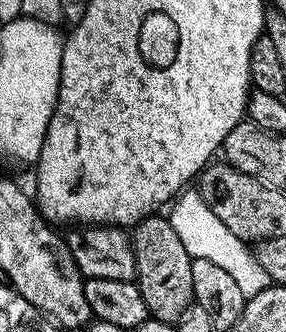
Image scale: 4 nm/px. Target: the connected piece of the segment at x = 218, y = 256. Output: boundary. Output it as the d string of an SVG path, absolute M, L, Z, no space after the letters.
M181 192L171 202L171 209L172 213L167 214L167 219L174 227L174 231L178 231L178 239L182 239L182 247L186 247L186 251L193 259L210 259L214 263L218 263L218 267L230 271L234 275L234 283L238 283L238 287L246 299L258 295L263 289L268 288L270 284L268 276L262 263L258 263L255 252L246 242L238 239L234 235L234 231L230 231L230 227L226 227L226 223L222 223L222 219L218 219L218 215L214 215L214 211L210 211L207 201L200 198L199 192Z

